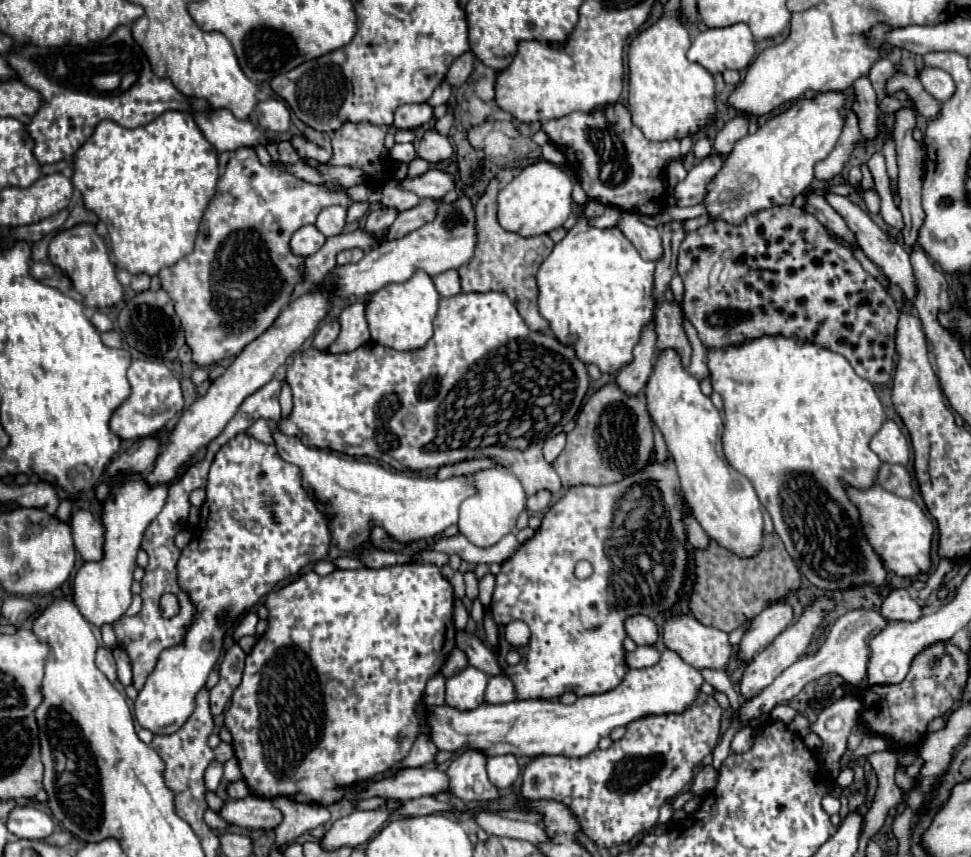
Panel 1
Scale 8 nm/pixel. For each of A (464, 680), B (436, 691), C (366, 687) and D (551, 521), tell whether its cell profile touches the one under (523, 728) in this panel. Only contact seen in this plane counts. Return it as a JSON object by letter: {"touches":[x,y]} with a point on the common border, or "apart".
{"A":{"touches":[464,710]},"B":{"touches":[435,706]},"C":{"touches":[428,723]},"D":{"touches":[608,690]}}

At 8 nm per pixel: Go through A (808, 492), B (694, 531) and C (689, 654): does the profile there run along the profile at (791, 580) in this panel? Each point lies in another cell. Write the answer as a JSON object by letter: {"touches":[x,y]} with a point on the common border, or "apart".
{"A":{"touches":[787,551]},"B":{"touches":[703,549]},"C":{"touches":[709,625]}}

